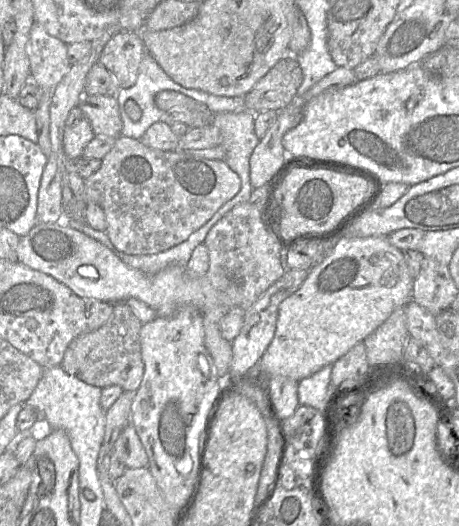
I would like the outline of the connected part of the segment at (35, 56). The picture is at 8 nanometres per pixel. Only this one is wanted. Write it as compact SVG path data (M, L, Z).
M40 24L31 28L28 55L30 77L41 89L51 92L70 70L67 44L51 36Z

